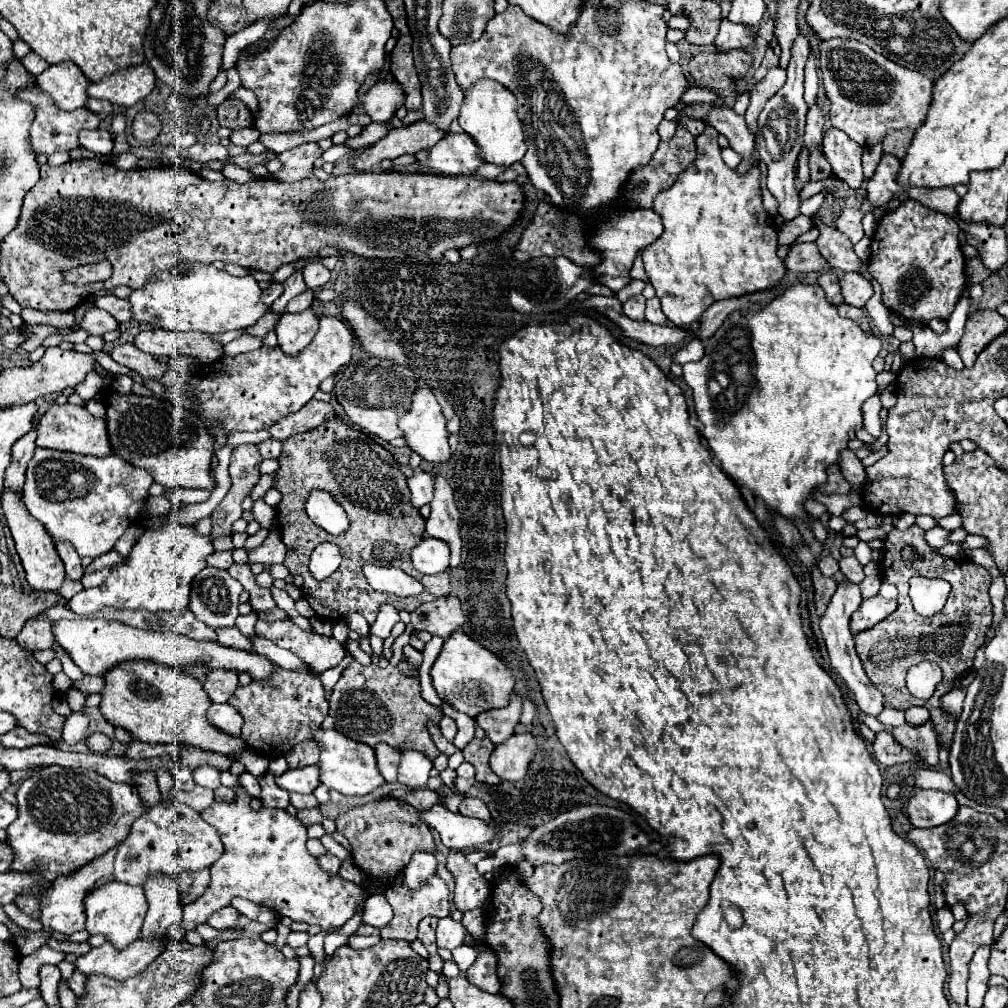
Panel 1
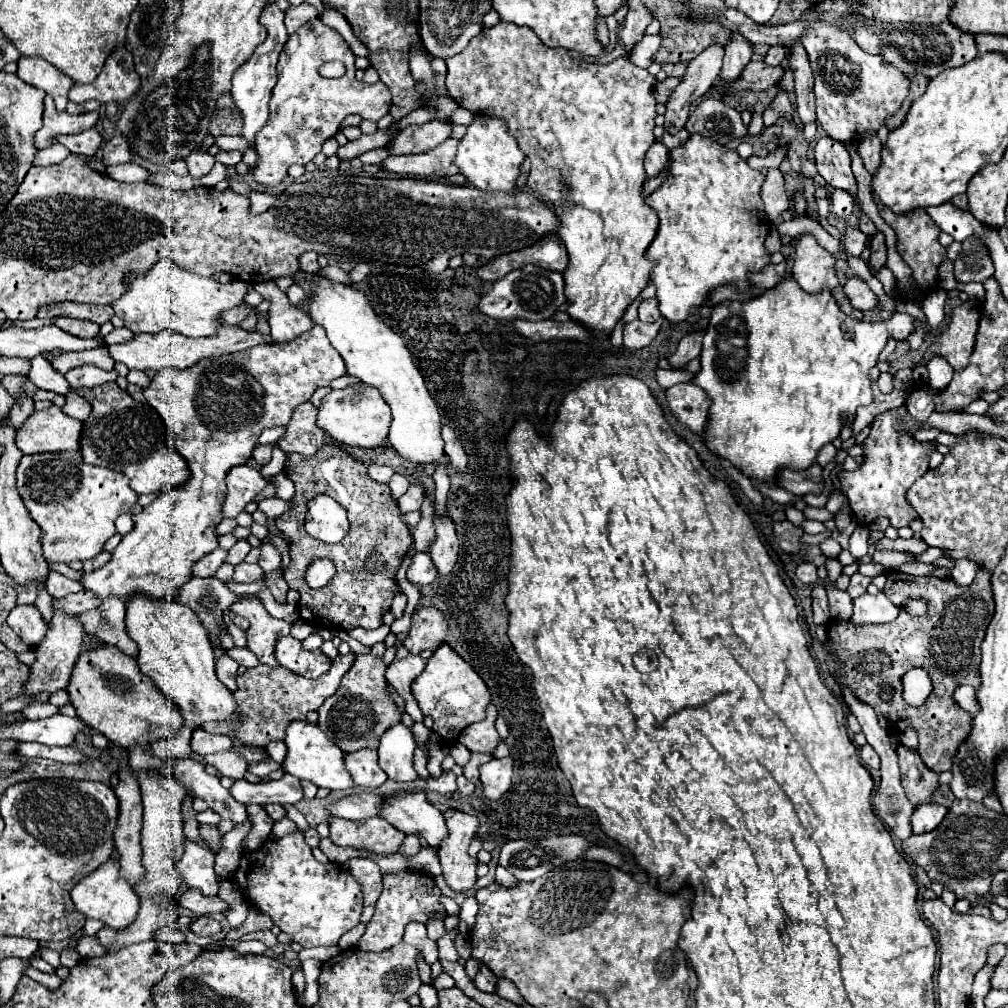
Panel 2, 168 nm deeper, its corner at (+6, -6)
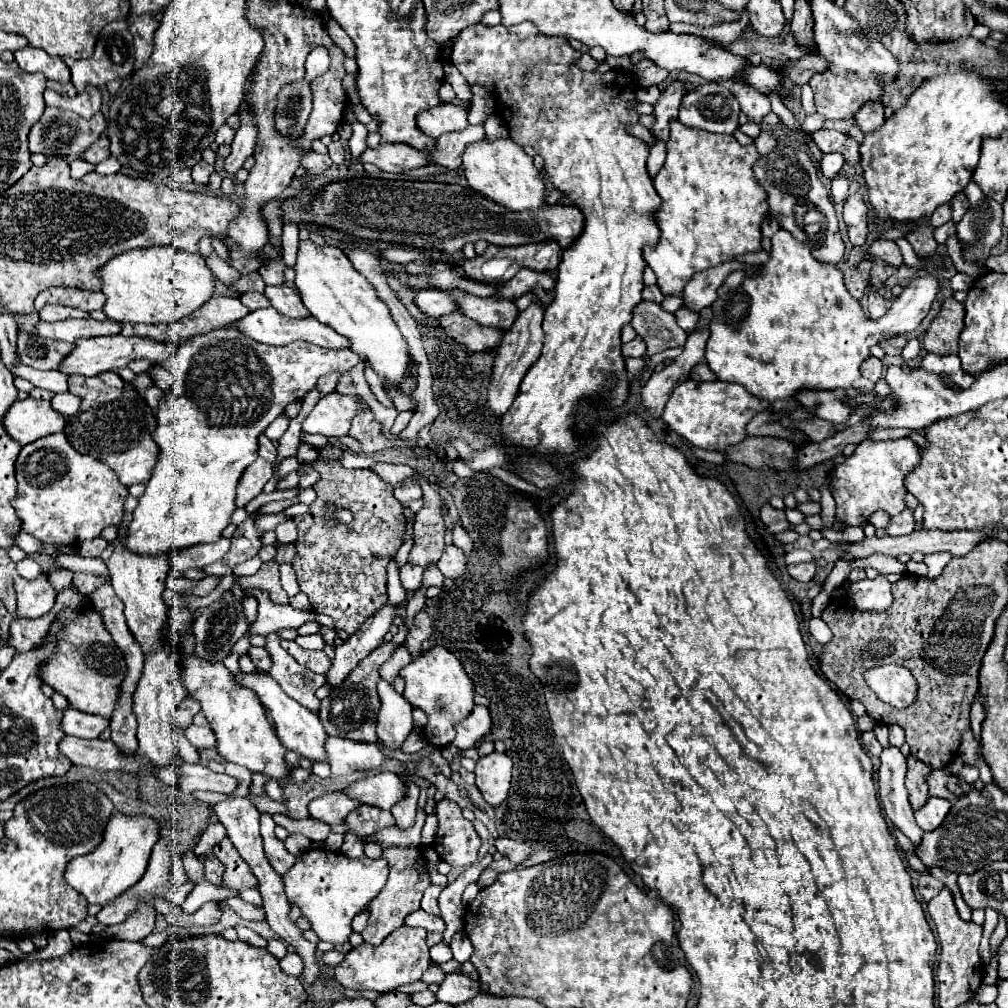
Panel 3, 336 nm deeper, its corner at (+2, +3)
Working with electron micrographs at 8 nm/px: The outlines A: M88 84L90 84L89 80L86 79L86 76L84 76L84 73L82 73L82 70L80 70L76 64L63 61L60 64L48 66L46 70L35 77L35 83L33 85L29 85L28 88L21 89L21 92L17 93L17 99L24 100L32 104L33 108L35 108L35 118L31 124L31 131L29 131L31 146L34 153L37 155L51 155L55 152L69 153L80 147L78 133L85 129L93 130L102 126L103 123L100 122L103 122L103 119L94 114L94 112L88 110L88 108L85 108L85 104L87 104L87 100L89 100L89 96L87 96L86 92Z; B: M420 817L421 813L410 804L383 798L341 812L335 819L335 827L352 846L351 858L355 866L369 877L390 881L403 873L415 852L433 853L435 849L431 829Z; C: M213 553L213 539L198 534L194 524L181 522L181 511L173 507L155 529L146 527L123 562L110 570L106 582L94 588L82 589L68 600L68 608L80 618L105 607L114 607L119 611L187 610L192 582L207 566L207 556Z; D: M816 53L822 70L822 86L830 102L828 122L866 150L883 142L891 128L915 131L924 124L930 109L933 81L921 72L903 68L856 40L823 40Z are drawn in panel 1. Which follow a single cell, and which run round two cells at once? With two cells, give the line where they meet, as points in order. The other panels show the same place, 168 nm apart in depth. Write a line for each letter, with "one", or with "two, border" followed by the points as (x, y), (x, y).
A: two, border (35, 84), (45, 91), (61, 109), (69, 111), (84, 107)
B: one
C: one
D: one

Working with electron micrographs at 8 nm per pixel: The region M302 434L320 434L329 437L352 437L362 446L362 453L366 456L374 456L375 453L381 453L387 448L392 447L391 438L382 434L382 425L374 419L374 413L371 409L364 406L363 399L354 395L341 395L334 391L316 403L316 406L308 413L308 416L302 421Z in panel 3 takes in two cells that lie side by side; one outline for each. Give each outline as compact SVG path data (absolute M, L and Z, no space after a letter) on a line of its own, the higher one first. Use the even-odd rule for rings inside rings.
M337 391L322 396L302 421L302 434L344 437L349 432L352 419L362 407L364 402L359 396L341 395Z
M364 406L351 421L348 437L356 439L362 446L362 453L366 456L374 456L387 448L392 447L391 438L382 434L382 425L374 419L371 409Z

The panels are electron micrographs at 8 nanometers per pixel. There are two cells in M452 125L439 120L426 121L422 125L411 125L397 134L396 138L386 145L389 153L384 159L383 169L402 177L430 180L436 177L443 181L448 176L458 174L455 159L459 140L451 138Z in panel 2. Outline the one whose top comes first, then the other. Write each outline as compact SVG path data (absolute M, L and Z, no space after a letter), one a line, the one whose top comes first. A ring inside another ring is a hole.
M439 120L426 121L422 125L411 125L397 134L396 138L386 145L389 155L422 154L436 148L438 144L451 137L452 125Z
M450 137L429 152L388 155L384 159L382 168L402 177L424 180L436 177L436 179L440 178L445 181L448 176L456 175L459 172L455 163L458 145L459 140Z

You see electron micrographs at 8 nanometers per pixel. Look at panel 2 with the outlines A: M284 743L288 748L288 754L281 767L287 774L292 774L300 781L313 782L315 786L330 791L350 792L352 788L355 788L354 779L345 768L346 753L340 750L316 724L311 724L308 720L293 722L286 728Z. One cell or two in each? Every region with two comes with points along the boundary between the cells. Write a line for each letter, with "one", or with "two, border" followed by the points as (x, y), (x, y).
A: one

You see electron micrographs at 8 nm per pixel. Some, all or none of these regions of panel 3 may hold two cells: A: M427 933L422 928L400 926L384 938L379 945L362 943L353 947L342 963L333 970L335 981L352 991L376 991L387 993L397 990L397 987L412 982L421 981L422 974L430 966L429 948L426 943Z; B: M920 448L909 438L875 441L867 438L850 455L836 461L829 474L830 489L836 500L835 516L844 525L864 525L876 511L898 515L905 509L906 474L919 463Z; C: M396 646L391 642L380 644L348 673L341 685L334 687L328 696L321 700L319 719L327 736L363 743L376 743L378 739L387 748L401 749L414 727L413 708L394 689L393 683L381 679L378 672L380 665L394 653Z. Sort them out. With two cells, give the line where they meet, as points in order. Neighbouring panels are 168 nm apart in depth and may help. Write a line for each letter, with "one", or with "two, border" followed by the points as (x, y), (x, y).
A: one
B: one
C: two, border (380, 679), (376, 682), (378, 709), (374, 717), (377, 738)

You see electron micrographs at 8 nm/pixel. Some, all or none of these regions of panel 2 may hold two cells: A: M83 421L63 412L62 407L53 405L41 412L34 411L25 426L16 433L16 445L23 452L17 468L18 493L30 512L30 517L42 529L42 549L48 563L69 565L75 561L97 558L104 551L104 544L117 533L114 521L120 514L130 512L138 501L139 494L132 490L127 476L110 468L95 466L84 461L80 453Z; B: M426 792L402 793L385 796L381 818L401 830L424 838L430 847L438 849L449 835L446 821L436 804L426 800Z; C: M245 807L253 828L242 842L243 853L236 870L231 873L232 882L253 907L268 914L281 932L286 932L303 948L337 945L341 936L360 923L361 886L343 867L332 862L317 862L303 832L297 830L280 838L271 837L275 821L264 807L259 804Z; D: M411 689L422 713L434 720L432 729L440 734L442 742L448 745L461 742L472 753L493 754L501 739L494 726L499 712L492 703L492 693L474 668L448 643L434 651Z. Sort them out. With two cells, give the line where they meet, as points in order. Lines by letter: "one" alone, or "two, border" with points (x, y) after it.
A: two, border (79, 452), (46, 451), (23, 455)
B: one
C: two, border (270, 837), (256, 849), (243, 851)
D: two, border (491, 702), (487, 706), (485, 715), (479, 721), (470, 723), (457, 736), (457, 741)

